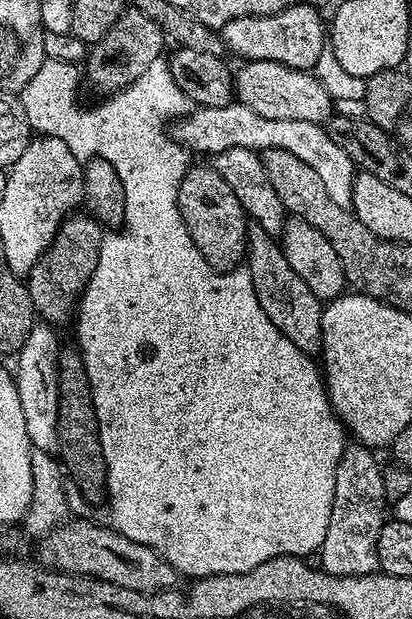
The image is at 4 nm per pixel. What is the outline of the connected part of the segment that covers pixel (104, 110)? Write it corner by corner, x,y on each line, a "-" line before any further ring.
44,58
41,69
33,73
33,81
24,85
21,98
32,132
52,135
65,141
65,145
69,145
71,152
80,161
104,159
117,173
123,190
123,231
115,232
113,229
103,236
97,268
91,274
79,302
81,321
79,343
77,342
93,393
93,405
99,422
99,444
107,466
105,495
108,500
111,498
110,526
129,537
129,541
149,545
149,549
165,557
165,561
169,561
169,565
173,565
180,576
191,575
192,580
203,579
206,575
249,573
249,569
257,569
257,565
282,555
314,556
323,546
325,529
329,529
329,513
333,513
335,478
345,446
345,431
339,422
339,416
331,409
325,379
316,360
301,353
301,349
297,349
297,345
293,345
293,341
289,341
289,337
285,337
285,333
281,333
281,329
277,329
277,325
273,325
273,321
265,317
265,309
261,309
261,301
257,301
257,293
253,289
251,274
245,269
214,272
199,253
181,217
177,193
189,166
189,151
172,136
171,140
163,126
167,119
178,121
184,115
191,114
191,99
181,93
181,85
177,85
177,81
173,79
170,62
160,58
153,61
153,65
149,65
149,69
141,73
141,77
137,77
137,81
104,98
107,99
104,103
99,103
96,107
78,107
75,104
75,70
77,67
74,63

